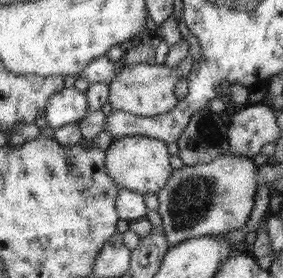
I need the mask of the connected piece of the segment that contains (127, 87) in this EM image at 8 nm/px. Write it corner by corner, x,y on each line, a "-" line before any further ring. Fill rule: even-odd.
189,54
177,67
167,67
164,64
156,63
124,65
108,85
108,100
111,107
119,112
123,111
140,116
142,119
169,113
180,102
174,92
175,84
182,77
187,77
193,62
193,58

